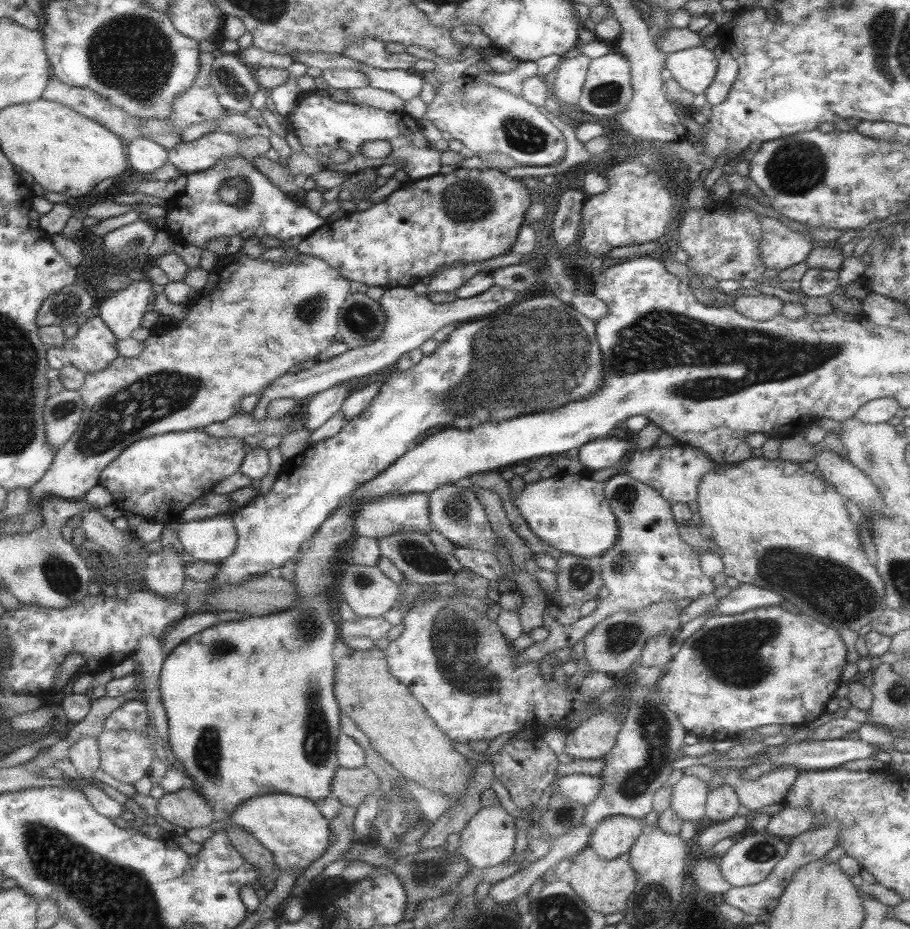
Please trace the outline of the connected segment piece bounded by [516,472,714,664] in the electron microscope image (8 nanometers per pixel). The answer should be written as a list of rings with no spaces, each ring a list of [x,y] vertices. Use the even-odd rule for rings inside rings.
[[[621,472],[604,482],[603,494],[618,524],[615,544],[599,556],[600,575],[608,590],[607,596],[598,598],[595,610],[587,616],[580,616],[573,624],[559,624],[544,612],[542,626],[548,629],[547,638],[518,651],[517,663],[537,664],[545,653],[571,648],[613,611],[635,612],[663,599],[675,602],[680,598],[691,598],[693,601],[713,593],[711,577],[701,571],[698,554],[679,538],[678,526],[670,513],[670,503],[661,498],[654,488]]]

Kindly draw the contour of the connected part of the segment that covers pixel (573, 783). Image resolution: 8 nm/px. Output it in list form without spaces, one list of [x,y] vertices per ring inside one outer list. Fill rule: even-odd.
[[[568,774],[561,777],[554,777],[554,789],[552,795],[565,795],[573,804],[584,806],[593,803],[601,788],[601,777],[587,776],[584,774]]]

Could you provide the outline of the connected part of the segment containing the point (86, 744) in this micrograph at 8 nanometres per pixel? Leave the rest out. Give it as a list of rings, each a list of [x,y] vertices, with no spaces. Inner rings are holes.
[[[87,736],[87,738],[79,738],[66,754],[67,760],[71,762],[77,774],[83,780],[91,780],[92,785],[97,785],[97,781],[91,778],[91,774],[98,769],[99,753],[97,748],[97,740]]]

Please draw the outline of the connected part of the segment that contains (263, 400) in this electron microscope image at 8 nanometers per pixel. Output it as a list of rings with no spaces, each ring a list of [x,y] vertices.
[[[492,285],[481,294],[475,296],[455,299],[447,304],[435,304],[423,294],[417,295],[411,287],[393,287],[384,290],[377,300],[385,317],[383,332],[365,346],[347,349],[342,354],[336,355],[320,363],[316,362],[311,368],[301,370],[296,374],[287,374],[276,378],[264,390],[257,394],[258,403],[252,410],[251,415],[255,420],[266,418],[266,404],[276,398],[290,398],[294,401],[305,396],[312,396],[329,388],[337,386],[342,382],[353,384],[361,383],[373,376],[373,372],[393,364],[401,354],[415,350],[422,342],[432,339],[433,334],[447,326],[447,324],[468,323],[496,312],[499,308],[515,302],[515,292],[507,288]]]

